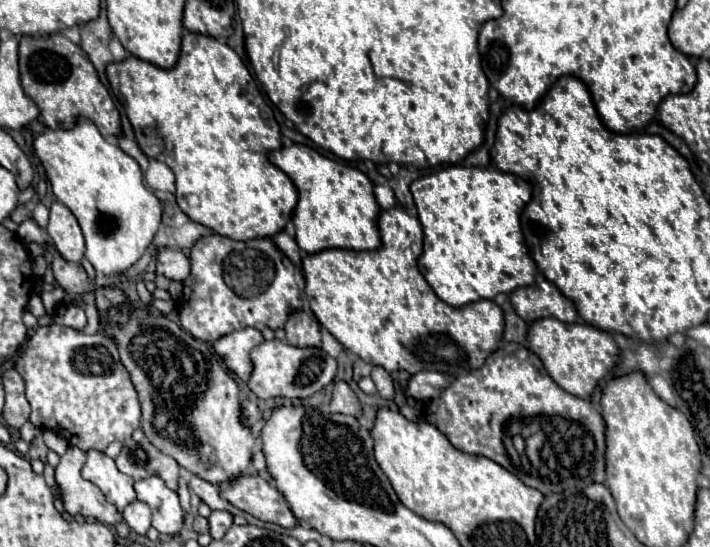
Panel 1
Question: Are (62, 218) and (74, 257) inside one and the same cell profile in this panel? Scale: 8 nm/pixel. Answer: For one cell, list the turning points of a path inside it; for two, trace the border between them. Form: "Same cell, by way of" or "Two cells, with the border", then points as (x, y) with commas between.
Same cell, by way of (69, 254)

